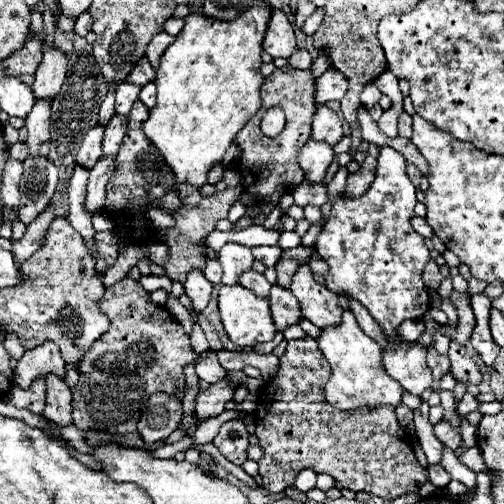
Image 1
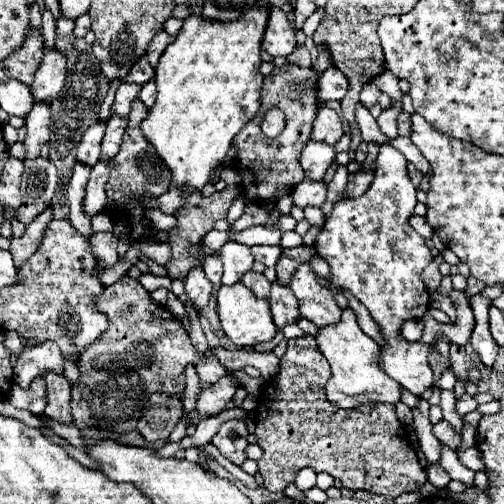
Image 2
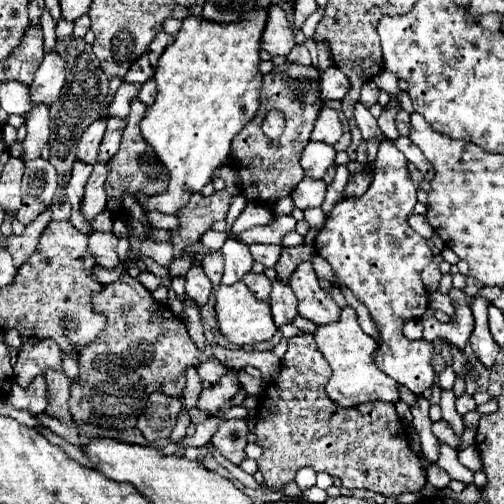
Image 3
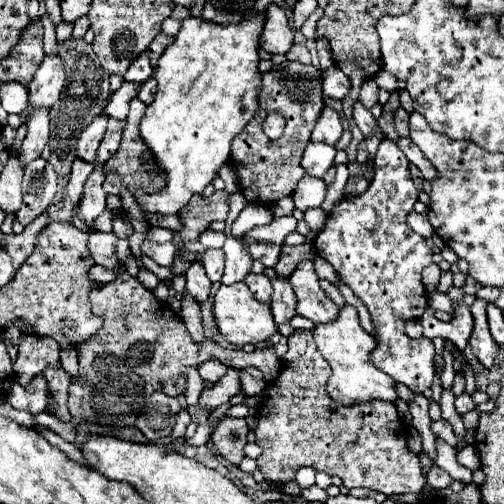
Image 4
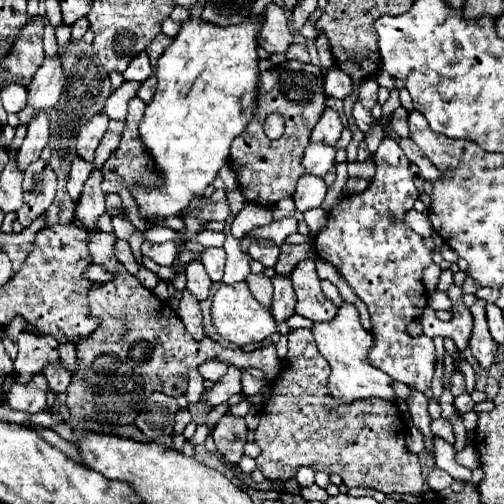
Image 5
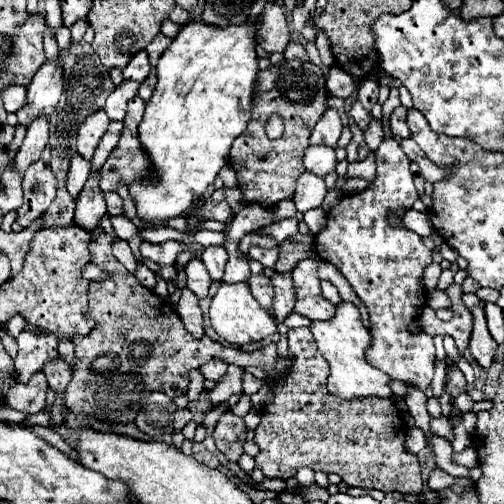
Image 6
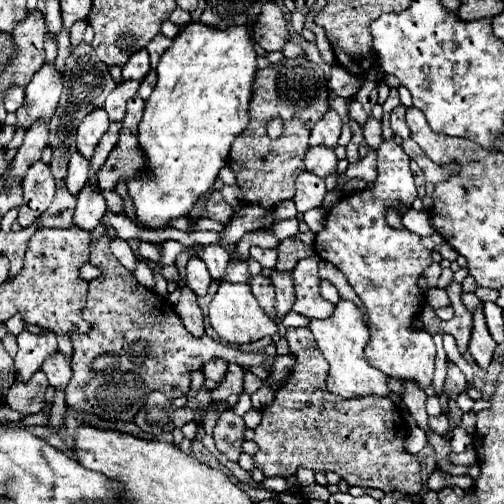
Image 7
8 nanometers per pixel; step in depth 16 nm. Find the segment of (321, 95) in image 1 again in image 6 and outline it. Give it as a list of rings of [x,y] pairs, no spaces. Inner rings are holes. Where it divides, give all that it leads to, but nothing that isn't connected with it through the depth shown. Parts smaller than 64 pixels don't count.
[[[336,64],[330,68],[330,76],[326,80],[328,94],[340,96],[340,98],[348,98],[348,96],[352,96],[358,90],[358,86],[360,86],[360,82],[356,84],[354,76],[350,76],[346,70],[338,68]]]

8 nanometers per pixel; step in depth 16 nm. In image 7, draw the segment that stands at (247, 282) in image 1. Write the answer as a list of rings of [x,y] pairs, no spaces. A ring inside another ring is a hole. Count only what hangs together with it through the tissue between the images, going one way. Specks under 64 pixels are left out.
[[[262,274],[252,276],[252,280],[250,280],[250,288],[252,288],[256,300],[258,300],[258,302],[262,304],[262,308],[266,310],[266,314],[268,314],[274,322],[278,322],[276,306],[274,306],[274,302],[276,302],[276,300],[274,300],[274,288],[272,288],[270,278],[266,278],[266,276],[262,276]]]

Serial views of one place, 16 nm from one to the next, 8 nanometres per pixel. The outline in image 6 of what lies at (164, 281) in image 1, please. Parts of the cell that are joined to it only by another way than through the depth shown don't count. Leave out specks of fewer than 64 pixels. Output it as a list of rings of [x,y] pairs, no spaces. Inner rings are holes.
[[[138,262],[138,268],[136,268],[134,276],[136,276],[136,280],[146,288],[154,288],[154,286],[156,286],[156,284],[154,284],[154,282],[156,282],[156,280],[154,280],[154,272],[152,272],[144,262]]]

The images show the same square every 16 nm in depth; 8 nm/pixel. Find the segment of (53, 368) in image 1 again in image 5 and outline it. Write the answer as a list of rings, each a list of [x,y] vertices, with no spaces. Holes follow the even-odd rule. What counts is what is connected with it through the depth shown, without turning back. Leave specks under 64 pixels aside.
[[[22,332],[18,336],[18,356],[14,360],[16,380],[28,384],[30,378],[42,372],[46,362],[58,358],[58,342],[54,336],[40,336],[34,332]]]

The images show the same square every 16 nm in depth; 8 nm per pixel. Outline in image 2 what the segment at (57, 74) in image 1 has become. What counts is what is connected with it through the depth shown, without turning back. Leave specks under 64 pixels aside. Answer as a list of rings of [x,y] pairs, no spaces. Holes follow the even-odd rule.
[[[44,50],[44,60],[36,70],[34,82],[30,86],[34,102],[52,104],[60,94],[66,78],[66,60],[58,50]]]

